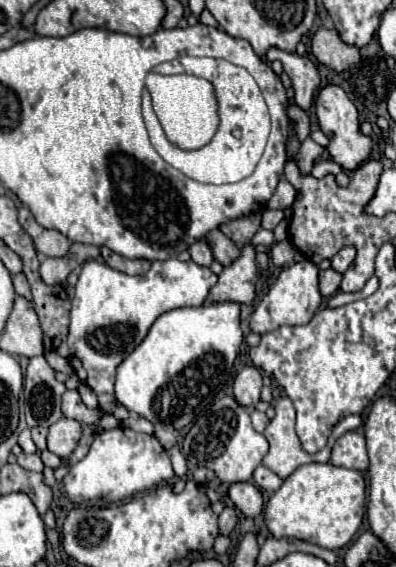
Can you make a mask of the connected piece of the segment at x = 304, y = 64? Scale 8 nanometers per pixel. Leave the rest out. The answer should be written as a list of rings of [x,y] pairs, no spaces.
[[[270,48],[266,58],[270,62],[274,62],[274,60],[282,62],[284,72],[292,80],[294,102],[302,110],[308,110],[314,102],[316,90],[320,88],[320,76],[318,76],[316,66],[310,62],[310,58],[298,56],[298,54],[292,54],[292,52],[284,52],[284,50],[278,50],[278,48]]]

